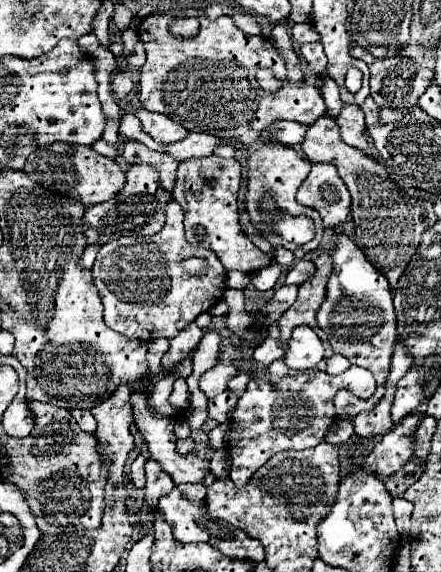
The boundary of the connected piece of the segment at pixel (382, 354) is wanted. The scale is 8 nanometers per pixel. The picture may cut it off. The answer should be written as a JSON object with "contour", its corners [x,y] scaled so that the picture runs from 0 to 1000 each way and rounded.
{"contour":[[[766,413],[766,430],[748,441],[757,451],[757,476],[739,503],[739,521],[721,542],[717,563],[744,584],[753,612],[785,622],[803,640],[839,647],[857,668],[848,696],[816,703],[794,685],[771,682],[762,692],[762,727],[803,738],[816,720],[844,717],[875,685],[875,661],[884,654],[884,626],[902,594],[898,584],[898,552],[889,535],[889,503],[880,486],[866,483],[821,444],[821,437],[785,413]]]}

